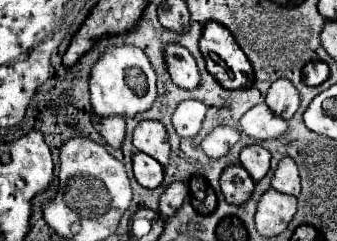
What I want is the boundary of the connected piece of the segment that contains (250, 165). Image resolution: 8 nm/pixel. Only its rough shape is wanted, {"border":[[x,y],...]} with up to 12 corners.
{"border":[[261,145],[241,151],[241,167],[257,183],[269,171],[269,151]]}

